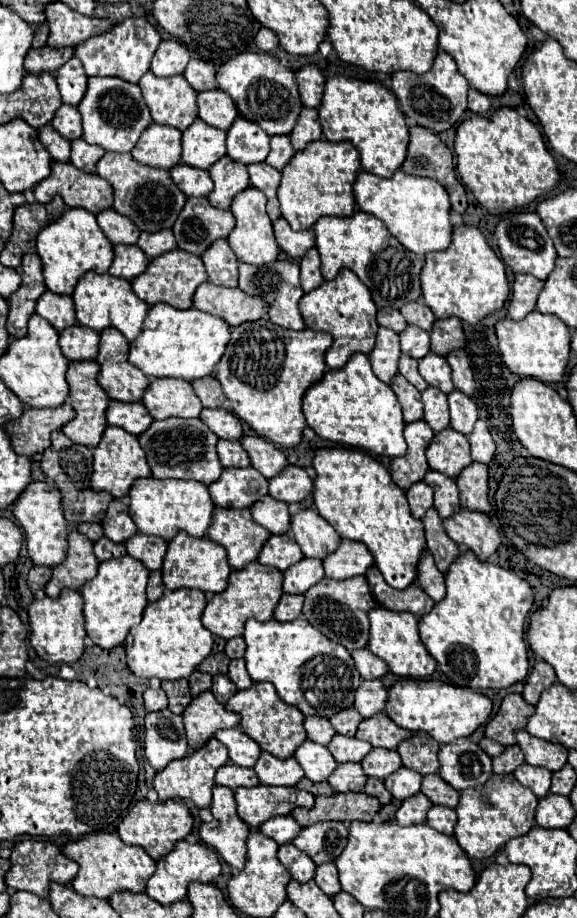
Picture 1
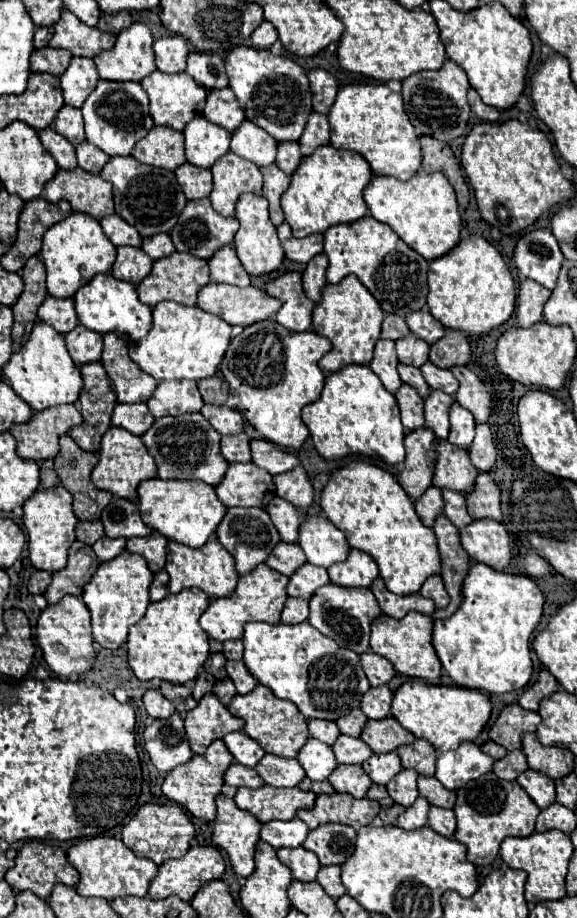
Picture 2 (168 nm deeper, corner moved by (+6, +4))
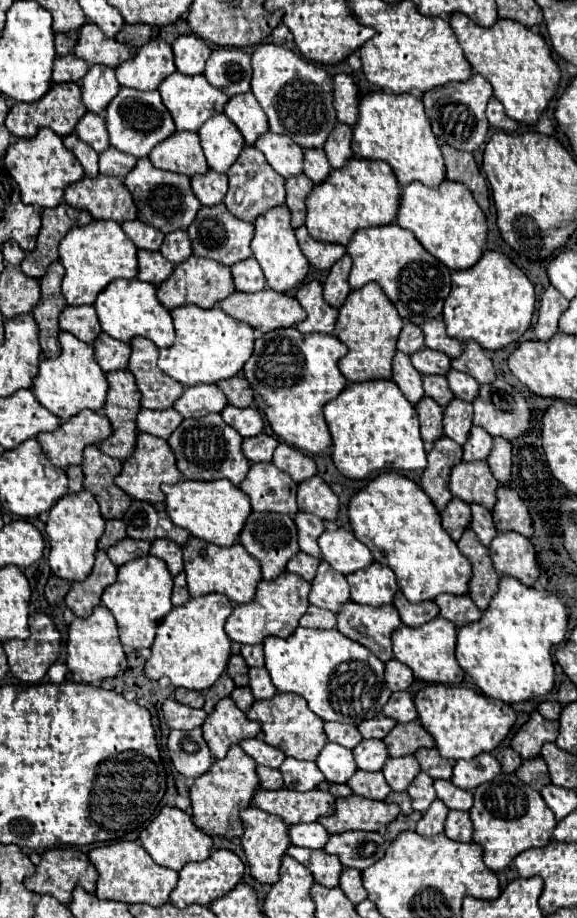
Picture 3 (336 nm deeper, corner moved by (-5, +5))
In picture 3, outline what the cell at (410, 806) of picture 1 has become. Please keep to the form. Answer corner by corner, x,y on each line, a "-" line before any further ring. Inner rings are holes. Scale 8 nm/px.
435,799
431,803
431,807
425,811
425,815
421,817
421,821
417,823
417,833
419,835
439,835
445,829
445,819
447,819
449,809
445,807
445,803
441,799

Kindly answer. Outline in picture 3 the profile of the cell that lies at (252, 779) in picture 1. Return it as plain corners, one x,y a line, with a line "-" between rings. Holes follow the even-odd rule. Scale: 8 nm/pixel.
257,767
257,773
261,777
261,787
263,789
281,789
283,787
283,777
279,769
271,769
271,767

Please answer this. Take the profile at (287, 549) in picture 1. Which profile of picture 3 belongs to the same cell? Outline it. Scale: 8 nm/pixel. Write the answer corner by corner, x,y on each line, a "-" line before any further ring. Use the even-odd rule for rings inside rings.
299,551
289,563
287,563
287,571
289,573
295,573
299,577
303,577
305,581
313,581
315,579
315,571
319,567
319,559
311,557
311,555
305,555
303,551

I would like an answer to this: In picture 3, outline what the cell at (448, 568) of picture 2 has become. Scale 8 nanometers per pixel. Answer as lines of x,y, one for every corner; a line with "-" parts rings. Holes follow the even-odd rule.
467,529
457,543
459,551
471,561
473,565
473,579
469,583
469,597
475,601
475,605
485,611
489,607
489,601
493,599
495,591
499,589
499,573
495,571
489,551
485,545
479,543
477,535

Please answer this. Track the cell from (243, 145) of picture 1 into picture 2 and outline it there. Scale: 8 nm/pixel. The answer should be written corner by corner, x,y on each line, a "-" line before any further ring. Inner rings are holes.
244,120
232,134
230,150
242,158
248,158
256,166
268,166
276,158
276,146
278,142
272,140
268,132
256,128
256,124
250,124
250,120

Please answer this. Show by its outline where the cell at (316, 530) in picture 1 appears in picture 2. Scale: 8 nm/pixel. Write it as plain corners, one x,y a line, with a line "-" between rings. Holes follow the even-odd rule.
310,516
300,524
298,544
304,550
306,560
322,568
342,562
350,550
346,536
322,516

